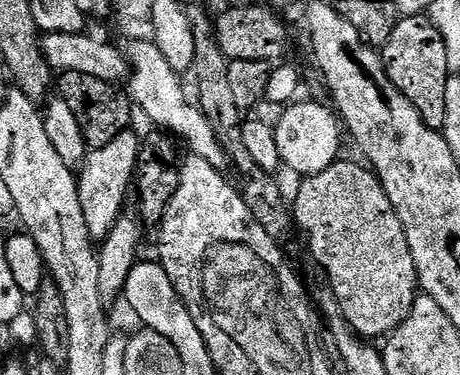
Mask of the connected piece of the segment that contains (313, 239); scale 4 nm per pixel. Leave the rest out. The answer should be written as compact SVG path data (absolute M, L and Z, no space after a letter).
M337 160L330 168L303 179L298 200L294 205L294 226L297 231L301 230L304 233L313 260L324 269L324 274L328 277L327 289L331 290L332 295L336 297L336 303L340 305L340 314L348 322L348 327L365 340L377 340L376 338L380 337L380 339L383 339L385 336L391 335L392 331L397 330L404 323L410 308L416 303L418 283L416 281L416 269L414 268L414 256L410 256L410 244L406 244L406 232L402 228L402 220L398 220L398 212L394 212L394 204L390 204L390 196L386 196L386 188L382 188L380 178L375 170L367 165L364 165L364 167L359 166L356 162L344 161Z

